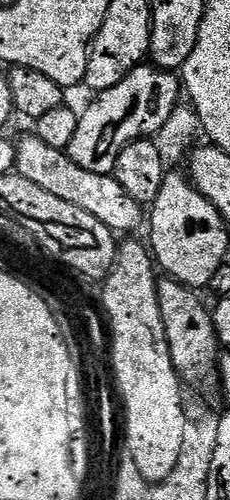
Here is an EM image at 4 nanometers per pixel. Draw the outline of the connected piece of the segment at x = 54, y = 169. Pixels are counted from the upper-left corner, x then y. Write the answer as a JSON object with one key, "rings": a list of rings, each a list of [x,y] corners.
{"rings":[[[36,135],[17,139],[16,146],[16,172],[36,183],[36,187],[56,195],[56,199],[64,199],[64,203],[72,203],[72,207],[80,207],[80,211],[88,211],[88,215],[96,215],[96,219],[100,219],[100,223],[104,223],[104,227],[108,227],[115,235],[130,235],[133,229],[141,225],[143,228],[144,206],[136,203],[136,199],[132,199],[132,195],[120,187],[114,176],[96,175],[76,167],[67,153],[56,147],[48,147],[48,143]]]}

